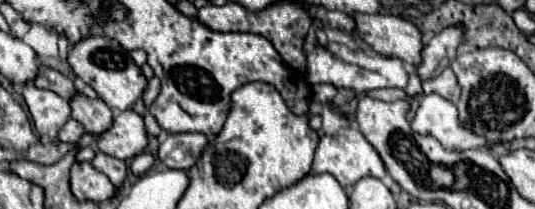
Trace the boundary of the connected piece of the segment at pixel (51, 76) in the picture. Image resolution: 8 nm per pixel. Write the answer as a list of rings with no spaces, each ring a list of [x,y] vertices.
[[[40,66],[40,74],[36,76],[34,86],[52,90],[58,96],[62,96],[64,100],[70,100],[70,98],[74,98],[78,94],[78,90],[76,90],[76,86],[74,86],[74,82],[70,78],[62,76],[60,72],[56,72],[56,70],[48,68],[48,66]]]

